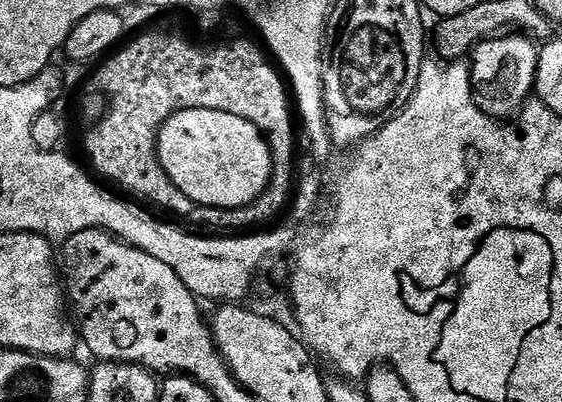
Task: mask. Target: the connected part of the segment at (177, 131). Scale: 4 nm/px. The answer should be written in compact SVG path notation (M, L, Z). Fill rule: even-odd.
M186 109L185 111L177 111L173 116L164 121L161 131L159 132L159 165L164 168L173 183L177 185L189 197L195 201L196 206L203 207L208 205L211 211L220 209L240 209L249 203L256 201L258 197L267 190L267 186L271 184L271 148L267 146L267 138L263 136L263 132L257 127L253 127L253 123L249 123L249 119L240 119L237 115L229 115L225 111L205 111L204 109Z

